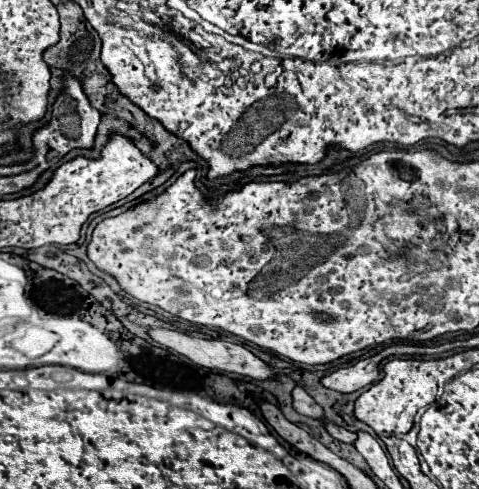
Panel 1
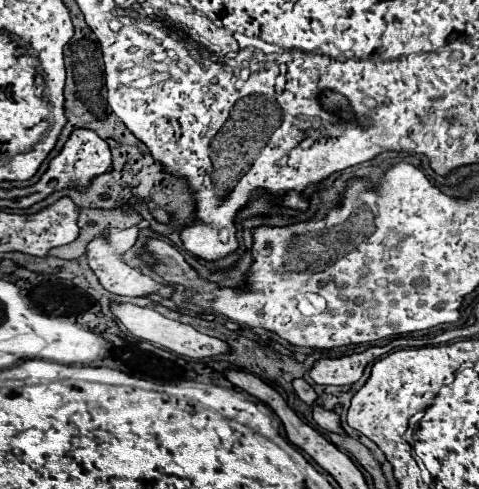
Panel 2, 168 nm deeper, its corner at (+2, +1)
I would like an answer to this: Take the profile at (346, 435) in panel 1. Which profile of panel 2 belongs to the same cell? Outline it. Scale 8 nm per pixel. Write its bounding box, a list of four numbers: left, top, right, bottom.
[313,404,345,434]

